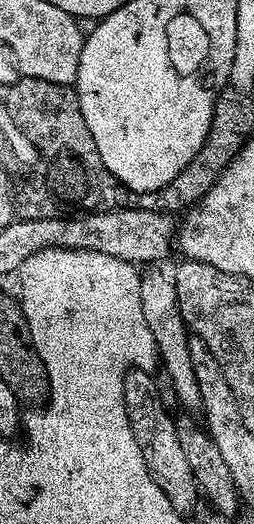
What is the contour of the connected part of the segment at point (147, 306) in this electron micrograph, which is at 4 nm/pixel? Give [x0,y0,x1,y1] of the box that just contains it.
[140,271,200,411]

